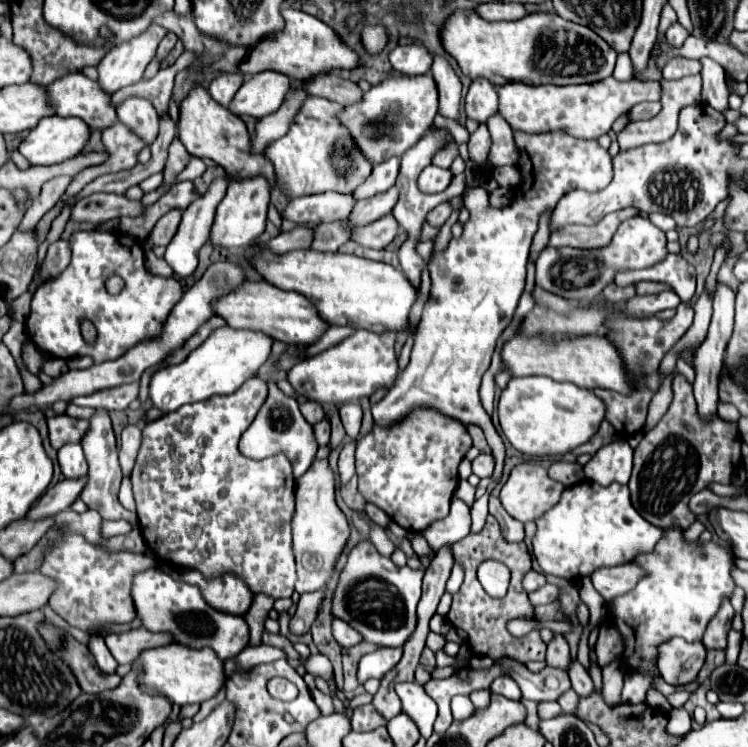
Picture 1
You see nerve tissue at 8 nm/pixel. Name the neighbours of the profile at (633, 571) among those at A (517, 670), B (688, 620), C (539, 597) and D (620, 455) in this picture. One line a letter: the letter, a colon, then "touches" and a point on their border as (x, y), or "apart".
A: apart
B: touches (637, 582)
C: apart
D: apart

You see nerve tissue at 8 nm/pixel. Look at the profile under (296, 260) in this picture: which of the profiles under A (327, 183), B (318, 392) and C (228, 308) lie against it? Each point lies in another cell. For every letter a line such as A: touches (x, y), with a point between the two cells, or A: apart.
A: apart
B: touches (376, 331)
C: touches (301, 295)

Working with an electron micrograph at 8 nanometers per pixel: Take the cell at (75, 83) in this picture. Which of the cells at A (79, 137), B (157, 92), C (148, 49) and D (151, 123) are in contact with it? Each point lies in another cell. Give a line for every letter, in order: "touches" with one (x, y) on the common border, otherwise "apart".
A: touches (77, 117)
B: touches (111, 101)
C: touches (103, 88)
D: touches (116, 114)

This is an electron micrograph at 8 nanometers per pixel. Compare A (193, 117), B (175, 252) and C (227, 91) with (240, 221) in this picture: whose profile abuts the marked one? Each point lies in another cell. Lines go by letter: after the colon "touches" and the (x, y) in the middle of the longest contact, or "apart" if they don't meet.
A: touches (255, 175)
B: touches (217, 208)
C: apart

